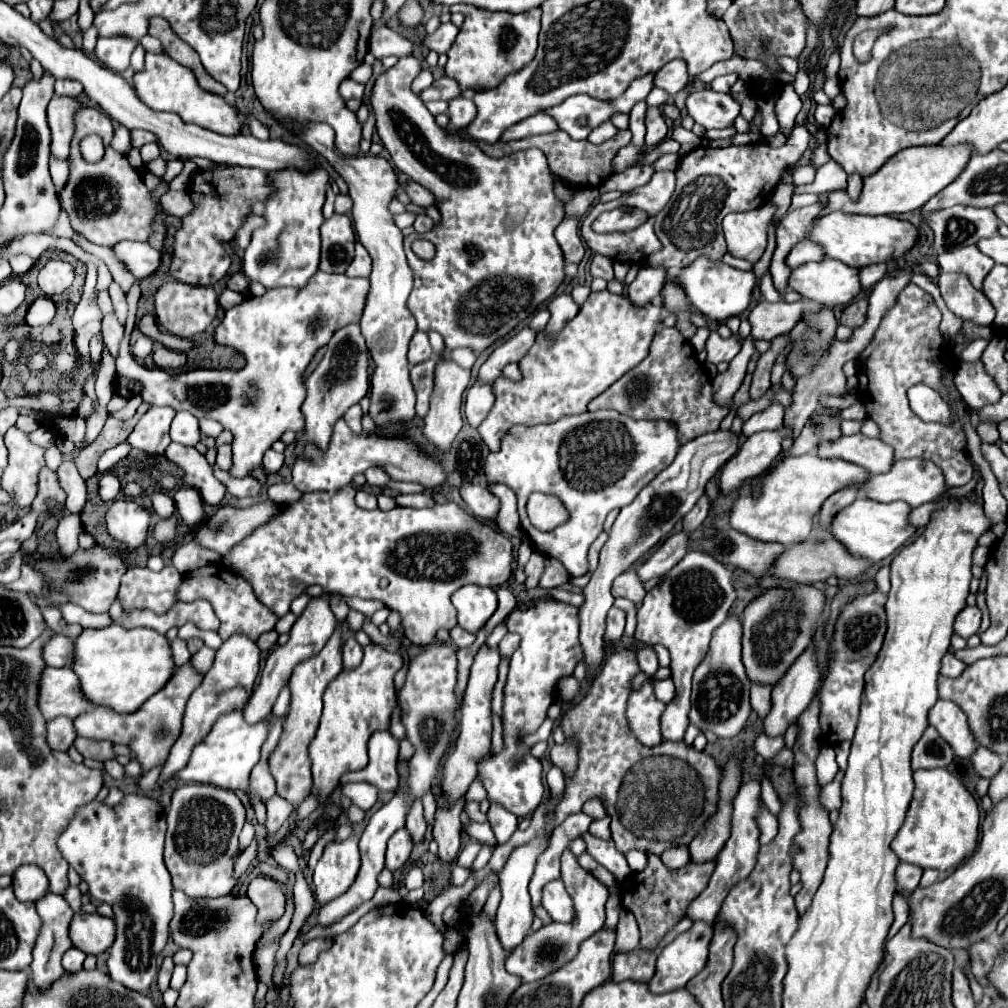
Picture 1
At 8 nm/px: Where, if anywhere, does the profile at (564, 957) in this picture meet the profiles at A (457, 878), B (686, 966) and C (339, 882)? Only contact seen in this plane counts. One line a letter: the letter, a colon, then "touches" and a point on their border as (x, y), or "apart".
A: apart
B: apart
C: apart

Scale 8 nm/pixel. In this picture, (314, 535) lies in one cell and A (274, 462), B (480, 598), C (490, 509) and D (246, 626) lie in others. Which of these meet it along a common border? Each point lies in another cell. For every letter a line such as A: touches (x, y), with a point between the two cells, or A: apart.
A: apart
B: touches (460, 588)
C: touches (477, 516)
D: touches (257, 596)

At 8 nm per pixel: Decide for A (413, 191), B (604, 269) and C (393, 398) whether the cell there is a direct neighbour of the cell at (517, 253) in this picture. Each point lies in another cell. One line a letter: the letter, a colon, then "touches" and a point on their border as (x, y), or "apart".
A: touches (426, 188)
B: apart
C: touches (412, 284)

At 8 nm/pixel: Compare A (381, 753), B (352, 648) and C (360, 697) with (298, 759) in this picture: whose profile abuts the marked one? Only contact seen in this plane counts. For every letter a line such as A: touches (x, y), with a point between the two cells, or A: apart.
A: apart
B: touches (341, 654)
C: touches (317, 728)

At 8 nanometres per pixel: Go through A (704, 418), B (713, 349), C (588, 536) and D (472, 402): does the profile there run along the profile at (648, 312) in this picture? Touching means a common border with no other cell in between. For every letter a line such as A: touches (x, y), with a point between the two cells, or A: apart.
A: touches (627, 370)
B: apart
C: touches (535, 425)
D: touches (492, 405)

